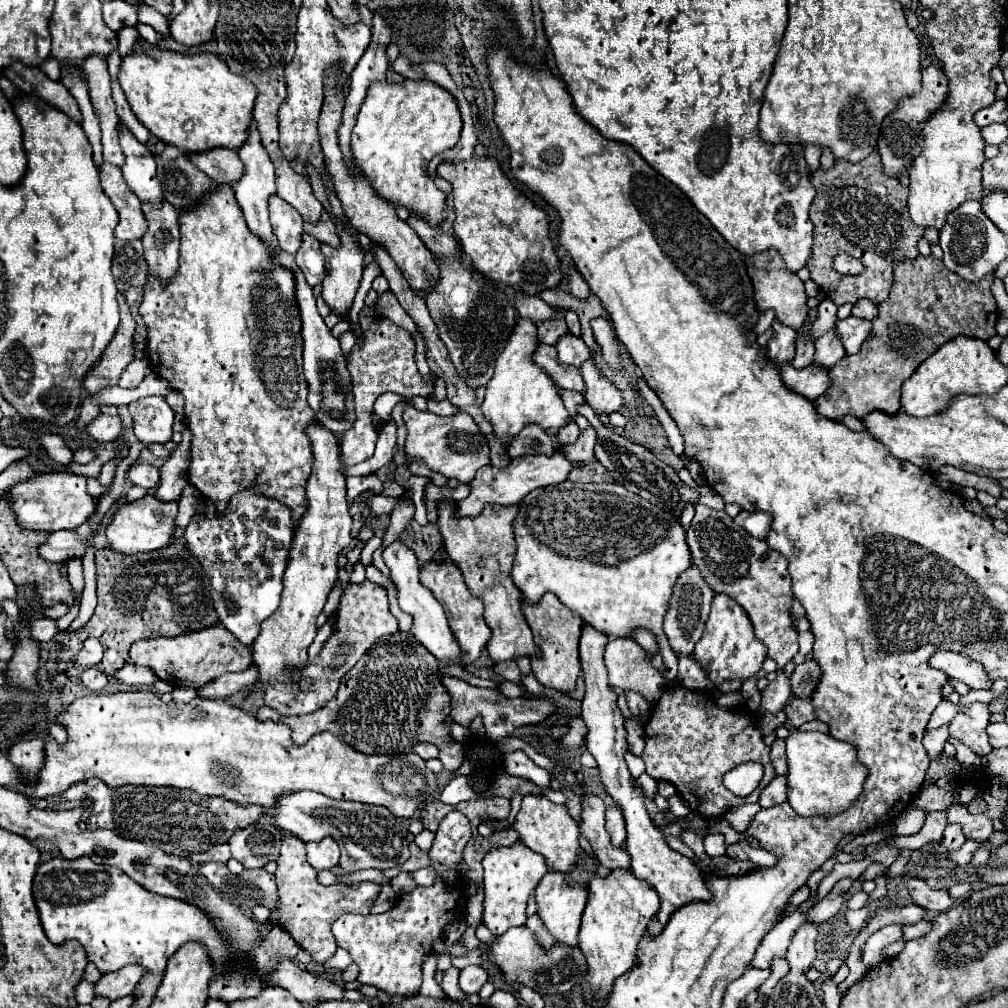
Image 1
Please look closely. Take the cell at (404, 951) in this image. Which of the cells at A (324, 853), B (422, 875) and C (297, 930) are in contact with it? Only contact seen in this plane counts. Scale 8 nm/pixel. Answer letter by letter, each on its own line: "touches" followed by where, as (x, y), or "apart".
A: apart
B: touches (430, 885)
C: touches (339, 917)

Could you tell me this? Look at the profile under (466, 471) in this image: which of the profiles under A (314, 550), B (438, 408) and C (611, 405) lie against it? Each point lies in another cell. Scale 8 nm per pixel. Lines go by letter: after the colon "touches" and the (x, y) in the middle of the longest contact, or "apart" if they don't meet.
A: apart
B: touches (442, 415)
C: apart

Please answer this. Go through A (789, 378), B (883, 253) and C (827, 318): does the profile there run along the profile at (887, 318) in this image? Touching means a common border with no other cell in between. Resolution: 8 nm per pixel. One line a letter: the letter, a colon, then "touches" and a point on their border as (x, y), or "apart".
A: touches (828, 387)
B: touches (892, 275)
C: apart

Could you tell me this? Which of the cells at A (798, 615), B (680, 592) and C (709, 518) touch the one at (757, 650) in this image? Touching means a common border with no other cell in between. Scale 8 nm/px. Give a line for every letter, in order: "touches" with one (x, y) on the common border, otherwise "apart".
A: apart
B: touches (704, 625)
C: touches (747, 617)

